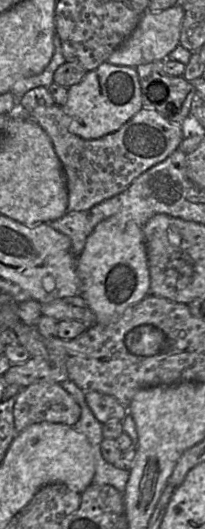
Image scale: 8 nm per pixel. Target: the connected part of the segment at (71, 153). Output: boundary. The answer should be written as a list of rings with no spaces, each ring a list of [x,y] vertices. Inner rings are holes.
[[[61,106],[37,107],[30,112],[18,112],[29,120],[40,125],[49,135],[54,150],[60,159],[67,178],[68,206],[67,212],[85,211],[100,202],[123,192],[138,176],[165,160],[173,151],[179,148],[183,133],[180,123],[164,118],[154,109],[142,108],[119,130],[99,139],[85,140],[72,133],[68,128],[68,117]]]

